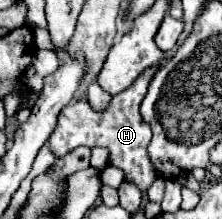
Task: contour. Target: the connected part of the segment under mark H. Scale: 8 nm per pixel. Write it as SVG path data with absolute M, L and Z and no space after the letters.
M156 69L144 71L144 75L140 75L140 79L136 79L136 83L132 87L128 87L126 91L112 97L112 103L104 113L92 111L86 99L80 99L76 103L72 101L70 105L66 105L62 109L62 113L58 117L58 125L56 125L56 129L50 137L52 153L56 157L62 157L62 155L66 155L68 151L72 151L74 147L80 147L80 145L106 147L110 151L108 161L124 171L126 181L132 181L134 185L138 185L138 189L146 191L156 179L156 169L152 167L152 161L150 161L148 151L146 151L150 137L152 137L152 131L150 131L148 123L142 121L138 109L140 109L140 103L146 95L148 83L150 83L154 73L156 73Z

